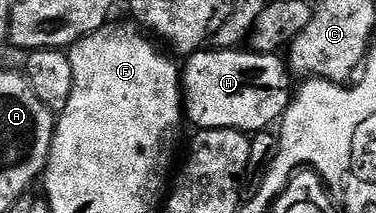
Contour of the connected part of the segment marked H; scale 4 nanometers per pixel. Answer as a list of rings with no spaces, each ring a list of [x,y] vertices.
[[[204,49],[186,56],[181,67],[181,82],[183,84],[183,102],[185,115],[188,120],[196,123],[196,128],[208,131],[209,129],[229,129],[235,127],[239,131],[254,133],[266,131],[272,125],[282,120],[287,112],[288,105],[293,98],[293,76],[288,64],[279,60],[278,54],[262,55],[250,49],[244,51],[211,51]]]

